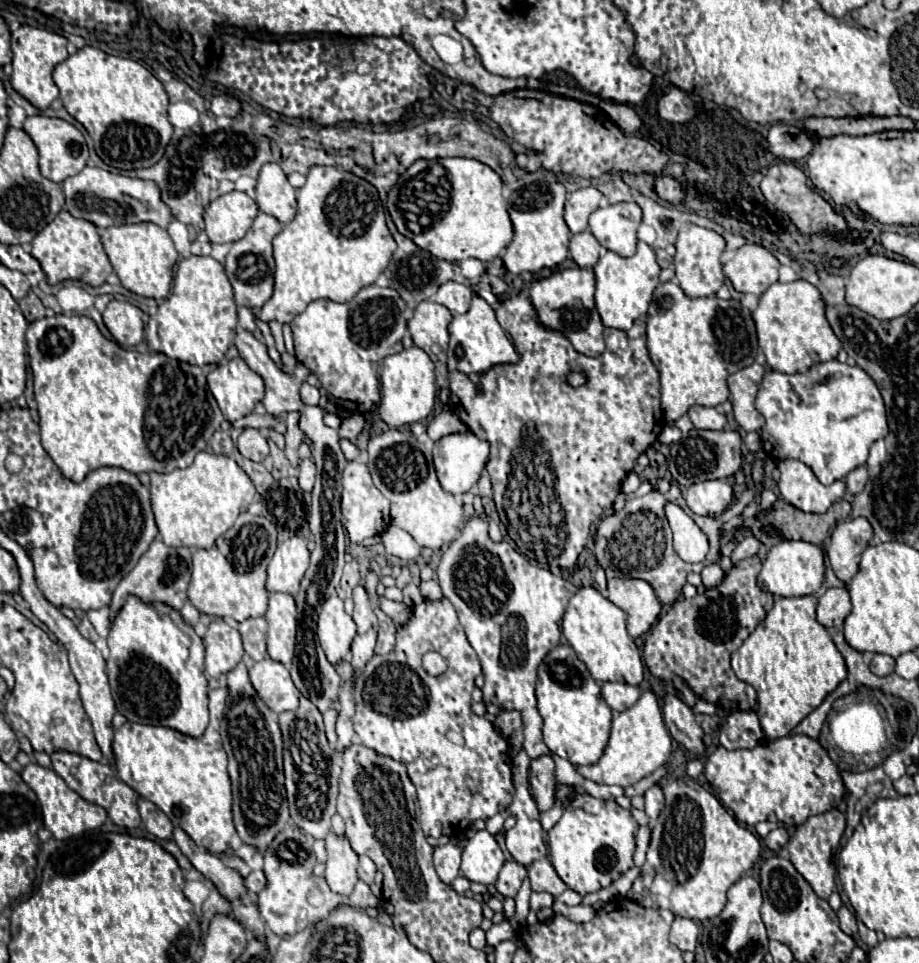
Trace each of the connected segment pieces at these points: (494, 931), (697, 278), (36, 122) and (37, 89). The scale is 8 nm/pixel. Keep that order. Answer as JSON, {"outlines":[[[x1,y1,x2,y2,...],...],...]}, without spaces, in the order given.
{"outlines":[[[502,921,502,925,496,925,490,929,490,935,488,935,488,945,496,945,498,941,506,941,506,939,512,939,514,935,514,929,510,927,508,921]],[[686,225,676,237,676,255,674,255,674,271,680,289,688,297,708,297,714,295,722,283,724,283,724,273,722,273,722,263,720,255,724,253,726,241,710,229,698,227,698,225]],[[44,115,28,117,24,123,24,131,30,135,30,139,36,143,36,149,40,153,40,173,46,179,52,179,54,183,62,183,64,179,80,173,86,167,88,161,88,147,82,137,82,133,66,123,64,119,52,119]],[[22,25,18,31,11,33,12,48,12,77,10,83,16,93,20,93,24,99,28,99,36,109,44,111,50,107,50,103,58,97,58,87,52,81,52,71,58,63,62,63,68,57,66,51,68,41,56,33,36,29]]]}

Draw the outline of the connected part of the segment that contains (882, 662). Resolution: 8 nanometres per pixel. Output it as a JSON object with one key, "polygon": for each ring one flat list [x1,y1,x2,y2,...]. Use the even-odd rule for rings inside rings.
{"polygon":[[876,653,876,655,872,657,870,671,872,671,874,675,880,675,880,677,884,677,884,675,890,675,890,673,894,671,894,665,896,665,896,661,894,661,890,655]]}

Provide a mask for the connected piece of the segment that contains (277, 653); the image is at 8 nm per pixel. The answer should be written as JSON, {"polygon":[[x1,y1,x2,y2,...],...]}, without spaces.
{"polygon":[[270,593,266,621,268,621,268,655,274,661,290,667,296,643,294,597,286,593]]}

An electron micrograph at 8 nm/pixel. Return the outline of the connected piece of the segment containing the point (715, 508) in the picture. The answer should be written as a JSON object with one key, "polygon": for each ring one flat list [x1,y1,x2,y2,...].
{"polygon":[[724,479,696,483,684,491,686,505,696,515,722,515,732,503,732,485]]}

